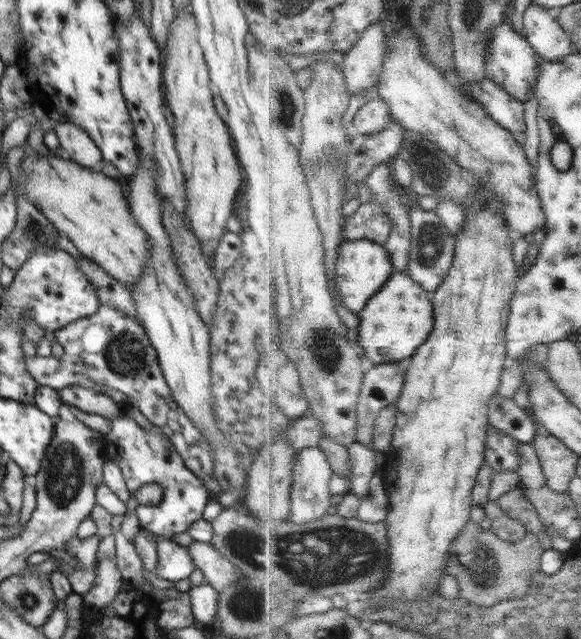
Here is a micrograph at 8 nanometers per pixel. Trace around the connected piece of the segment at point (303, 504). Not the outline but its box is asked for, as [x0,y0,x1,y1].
[292,445,335,525]

